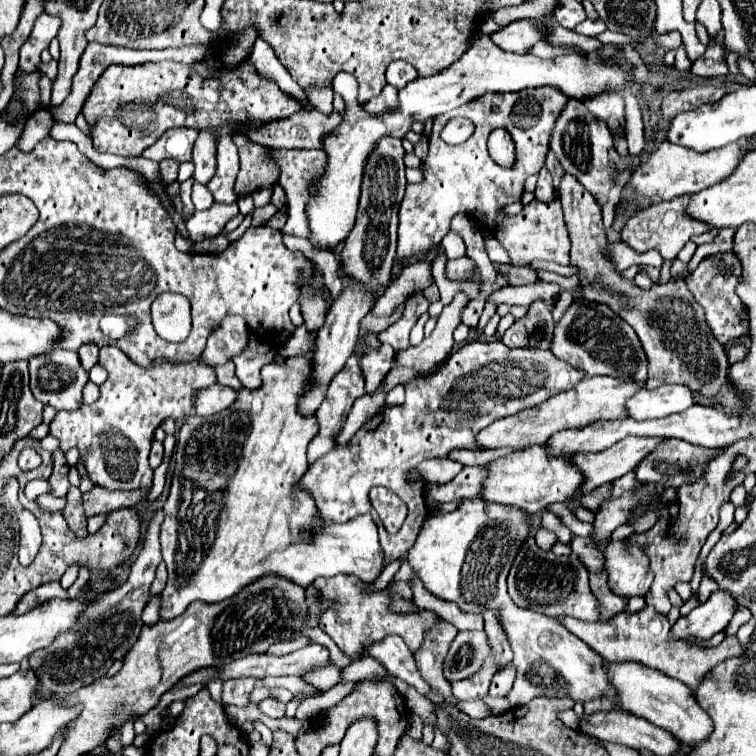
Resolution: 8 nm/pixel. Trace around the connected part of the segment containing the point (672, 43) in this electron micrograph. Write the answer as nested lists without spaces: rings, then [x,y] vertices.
[[[668,32],[664,34],[655,34],[653,36],[654,40],[660,45],[664,45],[664,47],[668,47],[668,49],[678,49],[681,45],[681,35],[678,32]]]

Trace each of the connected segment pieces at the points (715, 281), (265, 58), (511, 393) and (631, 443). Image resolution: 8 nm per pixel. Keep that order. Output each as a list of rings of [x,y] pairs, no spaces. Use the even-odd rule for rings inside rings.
[[[722,253],[722,255],[712,255],[712,257],[704,259],[698,265],[698,269],[694,273],[690,273],[690,277],[686,279],[692,295],[706,311],[706,321],[708,321],[714,337],[724,345],[730,345],[734,339],[748,333],[748,311],[736,295],[736,285],[740,281],[740,275],[742,275],[742,271],[740,271],[738,257],[734,253]]]
[[[256,39],[246,63],[252,63],[256,73],[264,75],[264,79],[272,79],[272,83],[276,83],[280,87],[280,91],[284,91],[284,95],[292,95],[292,99],[300,101],[302,105],[308,103],[308,97],[305,92],[290,77],[286,67],[282,63],[278,63],[272,47],[268,43],[264,43],[262,39]]]
[[[502,341],[468,343],[454,351],[430,375],[408,381],[406,401],[398,407],[382,407],[380,413],[366,421],[362,429],[350,439],[346,448],[334,447],[309,466],[296,487],[306,489],[316,503],[320,521],[346,523],[358,515],[372,513],[378,525],[380,547],[384,551],[384,567],[392,561],[404,559],[406,551],[416,541],[422,523],[428,517],[424,499],[424,481],[410,485],[406,473],[420,461],[446,457],[450,449],[476,449],[476,433],[494,419],[538,405],[568,387],[574,387],[584,375],[568,363],[556,359],[552,351],[534,347],[510,349]],[[482,407],[480,415],[470,415],[468,409]],[[374,485],[386,485],[406,505],[408,517],[396,535],[388,535],[368,501],[368,491]]]
[[[626,437],[600,453],[576,453],[572,455],[572,463],[582,471],[586,481],[582,483],[576,495],[588,495],[596,487],[604,483],[612,483],[622,475],[636,469],[636,465],[666,439],[658,437]]]

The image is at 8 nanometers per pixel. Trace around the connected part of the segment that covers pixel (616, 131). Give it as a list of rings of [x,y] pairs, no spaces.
[[[606,93],[596,99],[588,99],[584,103],[588,111],[600,119],[604,119],[616,139],[616,135],[624,137],[626,133],[626,121],[624,121],[624,97],[620,93]]]

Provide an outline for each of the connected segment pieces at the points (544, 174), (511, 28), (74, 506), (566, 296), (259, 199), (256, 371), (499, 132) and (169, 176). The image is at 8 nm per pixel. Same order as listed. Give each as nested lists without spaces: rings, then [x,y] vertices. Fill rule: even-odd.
[[[542,167],[538,173],[536,199],[538,201],[552,201],[552,177],[550,177],[550,171],[546,167]]]
[[[522,21],[522,25],[508,25],[502,31],[492,35],[494,43],[512,53],[524,53],[528,47],[532,47],[538,41],[544,41],[544,33],[536,31],[530,21]]]
[[[72,487],[66,495],[68,503],[66,509],[62,511],[68,527],[72,529],[72,533],[76,533],[76,537],[86,537],[86,515],[84,515],[84,507],[82,507],[82,493],[78,487]]]
[[[566,291],[558,293],[558,297],[554,299],[554,305],[552,305],[552,315],[556,321],[560,321],[560,315],[564,315],[564,311],[572,305],[572,301],[574,301],[574,297],[570,293],[566,293]]]
[[[273,187],[262,188],[252,193],[252,198],[254,201],[255,208],[263,207],[264,205],[267,205],[268,203],[270,203],[272,189]]]
[[[250,339],[248,347],[238,353],[232,361],[236,363],[236,377],[240,379],[244,389],[258,389],[260,369],[268,363],[272,363],[276,357],[276,349],[268,347],[268,343],[260,343],[260,339]]]
[[[496,129],[490,139],[488,139],[488,151],[490,151],[490,157],[502,165],[502,167],[512,167],[514,165],[514,143],[510,139],[510,133],[504,131],[504,129]]]
[[[167,159],[167,162],[160,162],[160,176],[166,183],[170,184],[177,179],[178,163],[173,159]]]

